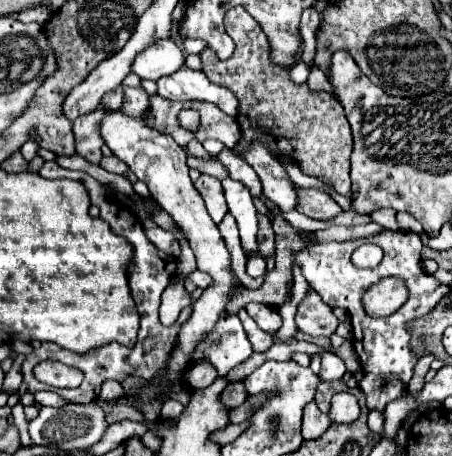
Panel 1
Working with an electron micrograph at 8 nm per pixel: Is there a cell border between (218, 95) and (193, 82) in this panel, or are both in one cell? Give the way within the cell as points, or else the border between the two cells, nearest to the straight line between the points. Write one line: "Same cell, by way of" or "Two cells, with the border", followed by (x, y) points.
Same cell, by way of (205, 91)

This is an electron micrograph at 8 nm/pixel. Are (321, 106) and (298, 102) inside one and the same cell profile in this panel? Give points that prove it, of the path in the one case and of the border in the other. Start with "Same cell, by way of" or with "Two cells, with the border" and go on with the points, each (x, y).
Same cell, by way of (320, 113)

